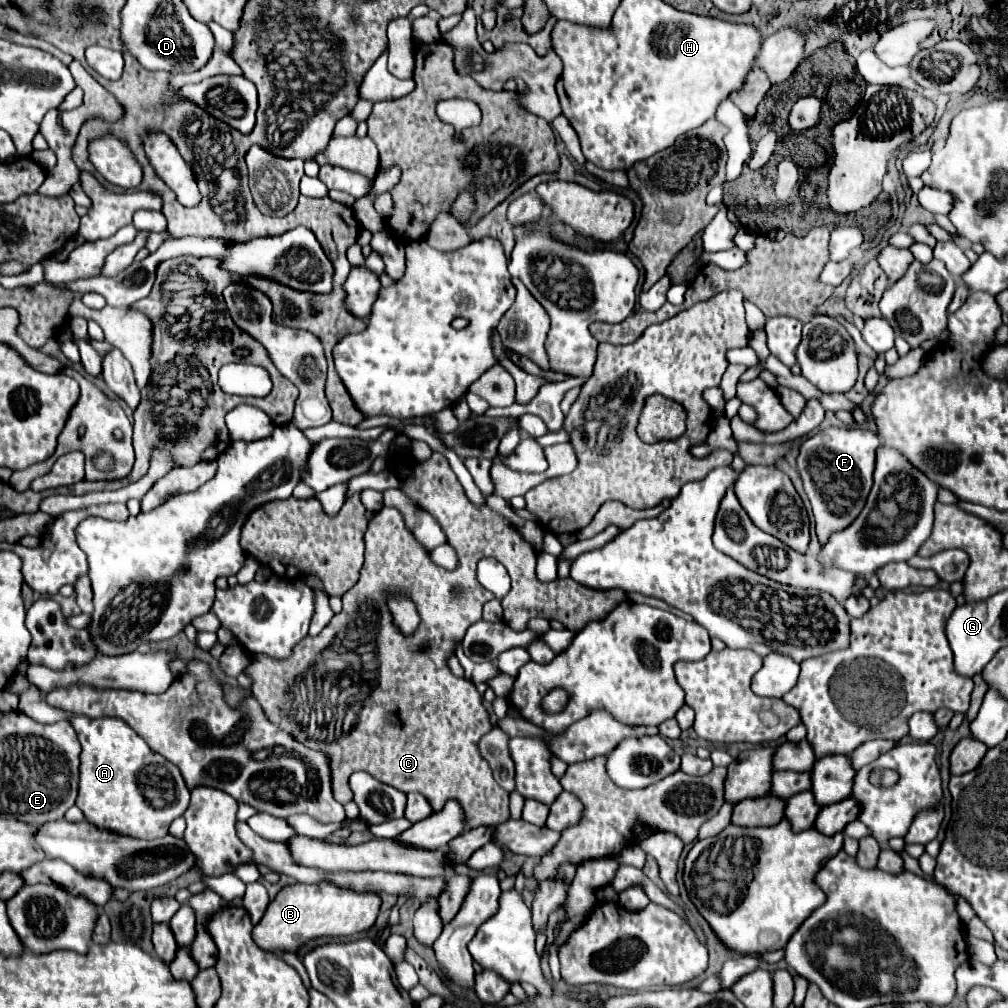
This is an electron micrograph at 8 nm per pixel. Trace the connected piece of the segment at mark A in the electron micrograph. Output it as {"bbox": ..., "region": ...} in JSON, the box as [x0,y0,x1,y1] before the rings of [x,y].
{"bbox":[8,674,190,840],"region":[[[16,674],[10,680],[8,690],[18,696],[20,710],[36,722],[52,724],[68,720],[74,726],[82,744],[80,792],[76,806],[84,812],[88,822],[100,824],[100,828],[112,828],[112,832],[124,832],[126,836],[140,836],[140,840],[154,840],[156,836],[166,836],[172,820],[186,812],[190,790],[178,766],[152,752],[124,720],[112,716],[88,718],[52,708],[46,704],[44,694],[34,684],[30,684],[24,674]]]}

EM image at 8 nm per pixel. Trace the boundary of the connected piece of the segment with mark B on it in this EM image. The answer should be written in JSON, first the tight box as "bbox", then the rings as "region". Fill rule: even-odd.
{"bbox":[254,882,382,952],"region":[[[332,882],[316,884],[292,884],[284,886],[276,898],[268,904],[268,910],[258,926],[254,926],[254,940],[264,950],[282,952],[298,950],[312,938],[320,936],[352,936],[366,928],[372,928],[380,910],[382,898],[378,892],[354,892],[340,888]]]}

